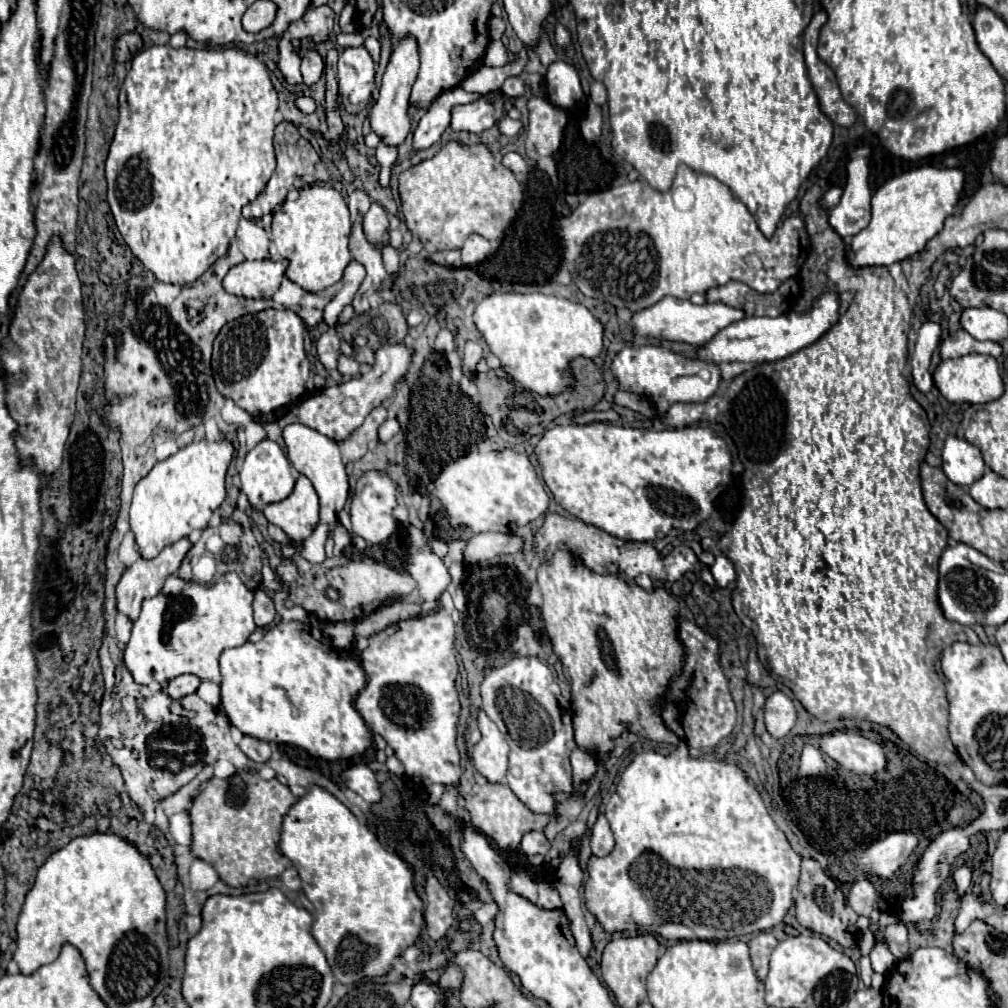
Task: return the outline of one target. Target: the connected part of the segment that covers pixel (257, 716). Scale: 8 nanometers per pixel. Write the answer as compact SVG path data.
M276 622L260 642L246 642L238 648L224 650L220 656L222 670L222 708L230 722L248 736L282 742L304 748L322 760L348 760L362 754L372 744L372 732L354 708L356 694L366 684L362 666L348 658L338 658L326 644L320 630L302 622Z

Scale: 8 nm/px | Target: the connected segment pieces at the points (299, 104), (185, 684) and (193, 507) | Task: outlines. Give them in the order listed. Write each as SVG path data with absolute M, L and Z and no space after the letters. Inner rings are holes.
M298 96L294 100L294 106L302 112L302 114L312 114L316 112L316 102L310 98L310 96Z
M182 674L182 676L176 676L168 682L168 696L174 698L174 700L180 700L188 694L194 694L200 686L200 678L192 676L192 674Z
M200 440L158 462L136 484L130 506L130 530L144 560L158 556L162 548L180 538L188 538L192 530L208 526L214 510L224 502L224 476L232 456L234 446L228 440L222 440L222 444Z

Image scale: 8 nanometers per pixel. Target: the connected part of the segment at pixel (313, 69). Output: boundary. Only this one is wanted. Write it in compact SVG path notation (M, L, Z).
M308 50L304 56L302 56L302 76L304 76L304 82L318 82L320 76L322 76L322 68L324 68L324 60L320 58L320 54L316 50Z

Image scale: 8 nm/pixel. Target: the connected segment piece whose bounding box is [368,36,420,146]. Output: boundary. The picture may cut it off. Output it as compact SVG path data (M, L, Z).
M404 36L400 38L394 46L392 46L392 54L390 54L390 62L386 66L386 72L382 76L382 86L380 86L380 96L378 100L372 104L370 108L370 124L372 130L384 138L388 144L398 146L400 142L404 142L406 134L410 132L410 120L406 114L408 108L408 100L410 100L410 90L412 84L418 76L418 68L420 68L420 56L418 56L418 42L412 36Z

